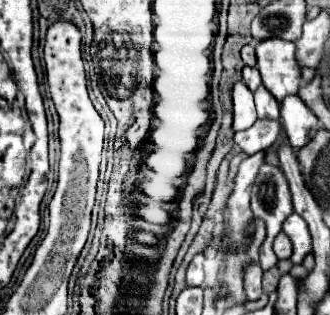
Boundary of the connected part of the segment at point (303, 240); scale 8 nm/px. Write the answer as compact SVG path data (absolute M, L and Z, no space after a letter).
M291 213L285 223L283 223L283 231L287 233L287 237L291 239L293 243L293 263L299 265L301 259L311 251L311 233L309 233L309 227L307 223L297 215L297 213Z

